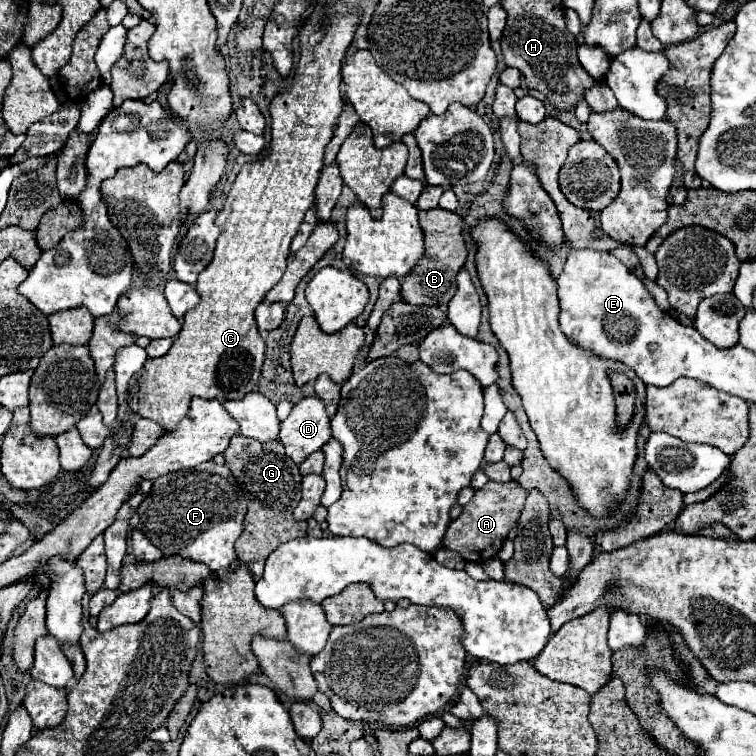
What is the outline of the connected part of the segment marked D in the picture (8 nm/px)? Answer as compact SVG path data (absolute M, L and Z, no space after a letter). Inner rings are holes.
M310 396L294 404L280 430L280 442L296 464L320 450L330 438L330 418L324 410L324 402L318 396Z

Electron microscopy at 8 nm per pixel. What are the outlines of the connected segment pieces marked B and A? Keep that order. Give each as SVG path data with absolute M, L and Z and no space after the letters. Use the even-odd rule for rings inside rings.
M442 208L420 210L420 228L424 232L426 252L424 258L414 266L414 270L402 280L402 298L408 304L428 304L428 306L446 306L450 298L456 294L456 274L464 266L468 258L468 248L464 242L462 224L464 220L456 212L448 212Z
M510 480L506 484L486 482L486 486L476 490L474 498L464 506L460 518L450 522L442 544L450 550L456 550L466 562L482 564L482 562L494 558L498 554L502 542L508 538L510 530L516 526L524 500L526 500L526 490L522 490L522 486L514 480Z

